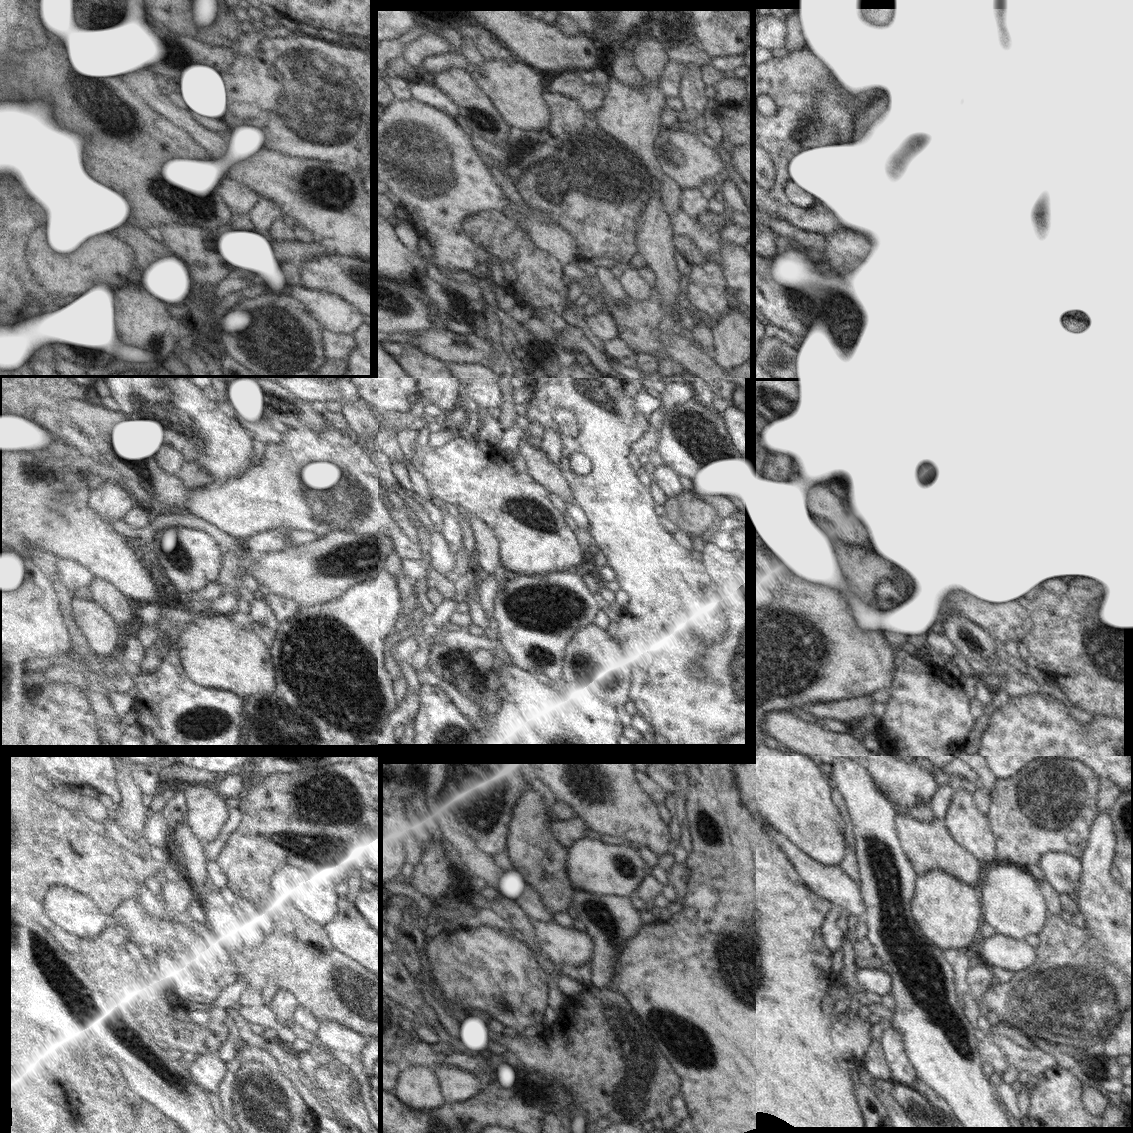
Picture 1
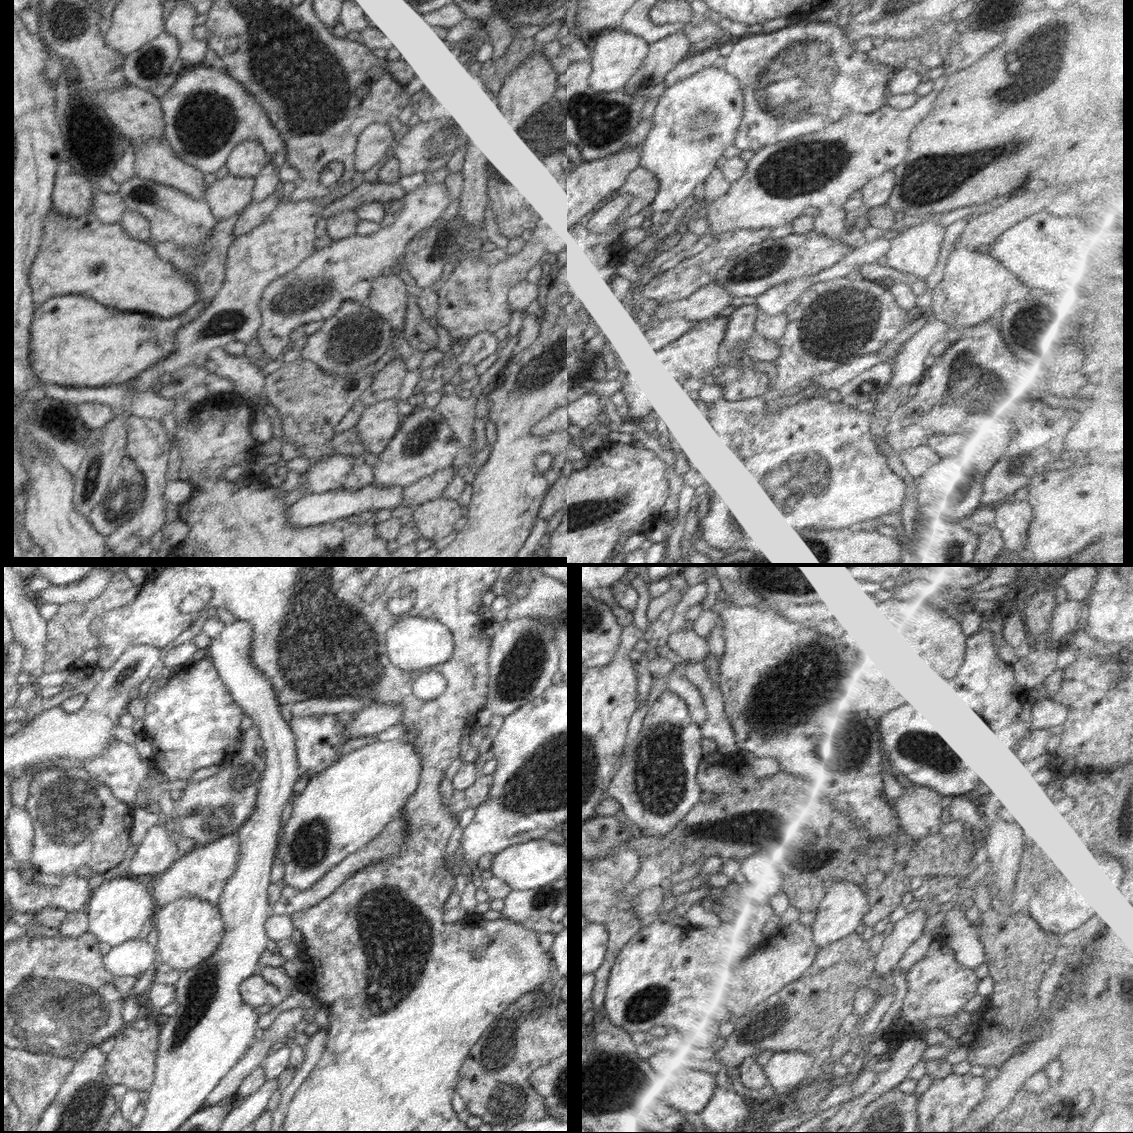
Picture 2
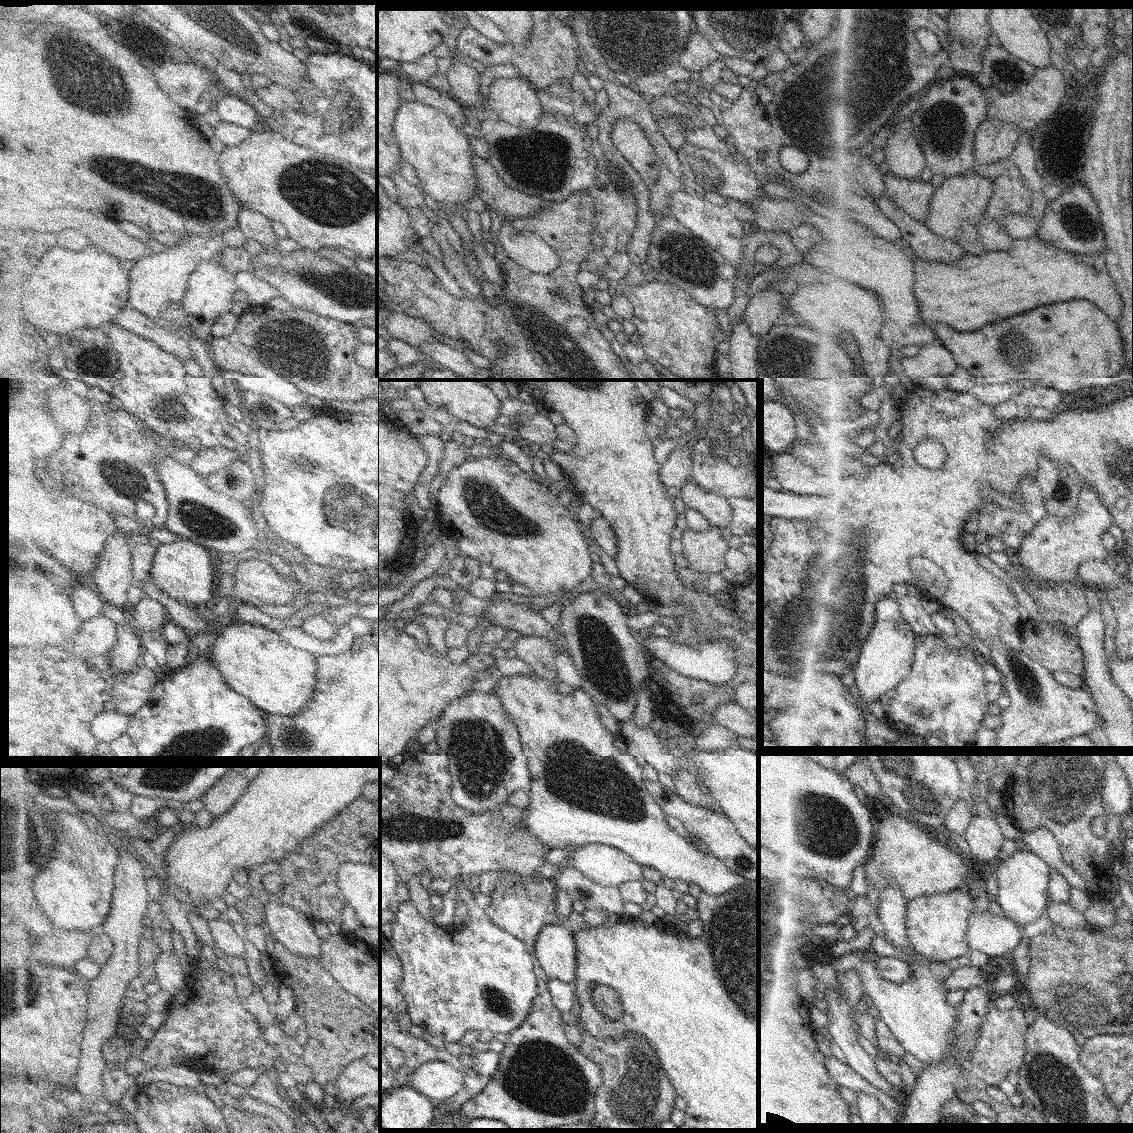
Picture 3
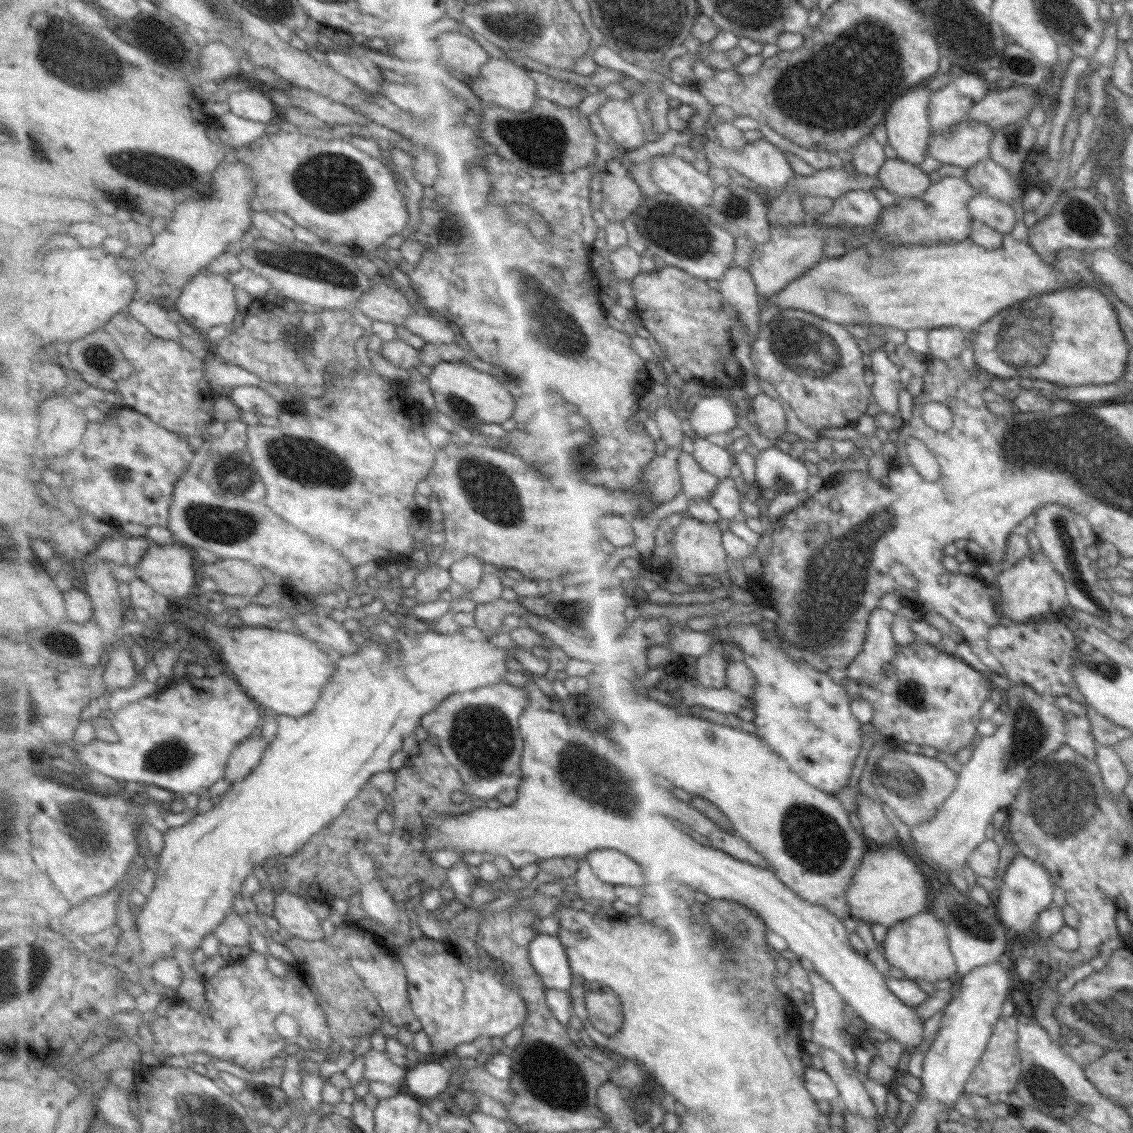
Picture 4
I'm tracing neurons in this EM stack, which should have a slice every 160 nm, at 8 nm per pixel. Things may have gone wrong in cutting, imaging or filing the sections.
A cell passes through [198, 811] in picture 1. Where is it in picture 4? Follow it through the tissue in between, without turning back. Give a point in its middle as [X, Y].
[249, 754]

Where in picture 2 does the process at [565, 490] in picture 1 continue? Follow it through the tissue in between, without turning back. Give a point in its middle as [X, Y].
[556, 497]

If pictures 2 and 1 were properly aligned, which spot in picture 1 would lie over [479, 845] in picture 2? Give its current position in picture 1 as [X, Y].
[661, 849]

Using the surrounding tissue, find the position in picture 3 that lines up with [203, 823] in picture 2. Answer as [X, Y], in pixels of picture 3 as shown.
[927, 800]

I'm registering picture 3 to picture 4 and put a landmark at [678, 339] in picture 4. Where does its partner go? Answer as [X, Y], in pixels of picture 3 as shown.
[680, 363]

